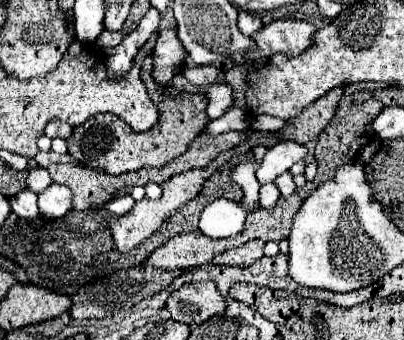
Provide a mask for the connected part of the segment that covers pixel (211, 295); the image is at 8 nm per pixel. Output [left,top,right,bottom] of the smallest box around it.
[166,280,226,324]

